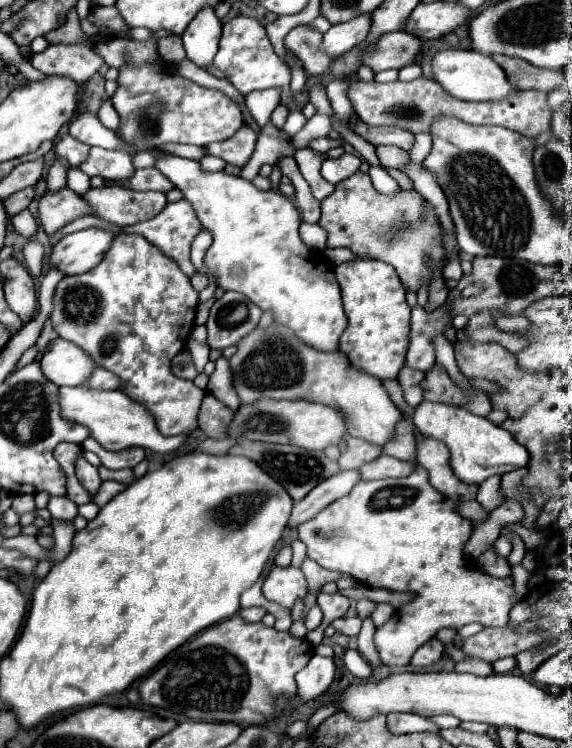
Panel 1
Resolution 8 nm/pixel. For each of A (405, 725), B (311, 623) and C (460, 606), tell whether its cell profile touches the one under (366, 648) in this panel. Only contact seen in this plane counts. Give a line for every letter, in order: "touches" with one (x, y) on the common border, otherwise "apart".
A: apart
B: apart
C: touches (377, 650)

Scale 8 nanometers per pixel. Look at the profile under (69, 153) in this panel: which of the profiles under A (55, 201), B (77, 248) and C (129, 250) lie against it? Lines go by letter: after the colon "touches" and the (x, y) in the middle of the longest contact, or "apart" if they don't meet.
A: apart
B: apart
C: apart

